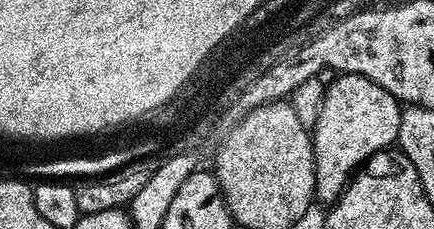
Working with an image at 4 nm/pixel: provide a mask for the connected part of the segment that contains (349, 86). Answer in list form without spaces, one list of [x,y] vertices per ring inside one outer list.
[[[339,73],[323,92],[321,113],[313,128],[315,198],[321,204],[339,202],[348,183],[370,155],[383,151],[399,137],[403,112],[398,99],[364,75]]]

